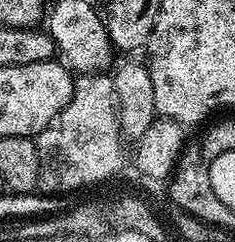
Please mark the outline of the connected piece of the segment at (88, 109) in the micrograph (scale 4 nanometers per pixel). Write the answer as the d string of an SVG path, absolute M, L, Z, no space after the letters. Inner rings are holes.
M105 72L80 75L73 83L73 95L67 108L63 108L63 112L59 112L59 116L55 116L55 120L51 120L51 124L47 124L47 128L36 135L35 141L39 152L39 186L42 191L73 190L76 186L87 185L88 182L105 182L108 178L115 177L117 169L125 162L125 150L121 147L122 139L119 137L112 77Z

